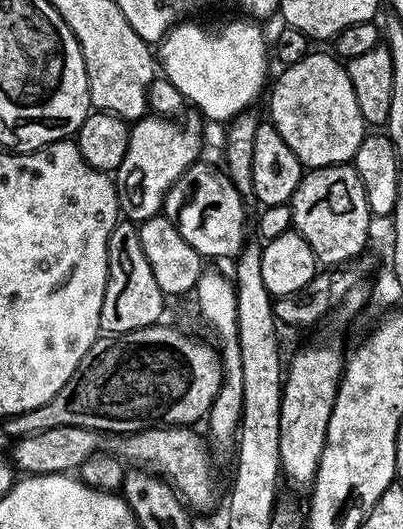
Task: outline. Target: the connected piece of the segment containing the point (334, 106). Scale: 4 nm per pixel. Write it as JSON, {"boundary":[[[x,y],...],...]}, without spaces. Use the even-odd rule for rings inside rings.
{"boundary":[[[312,51],[296,64],[282,69],[271,92],[270,123],[285,138],[289,150],[308,169],[334,164],[351,164],[365,135],[357,94],[349,82],[346,67],[334,55]]]}

